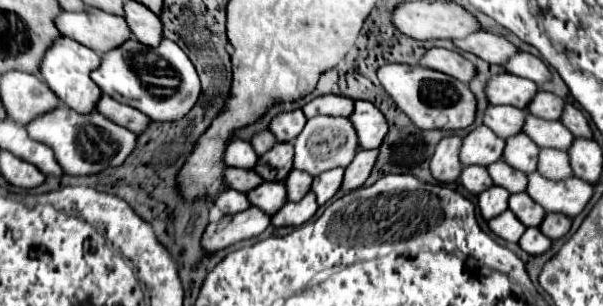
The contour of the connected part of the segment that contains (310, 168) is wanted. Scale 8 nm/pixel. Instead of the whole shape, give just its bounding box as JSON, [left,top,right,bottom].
[294,116,360,176]

